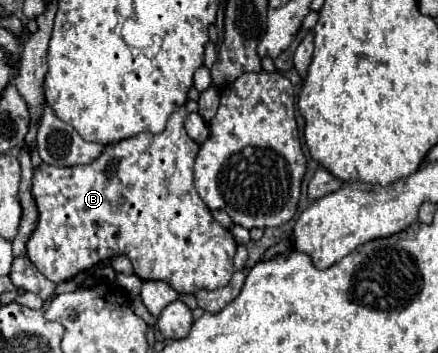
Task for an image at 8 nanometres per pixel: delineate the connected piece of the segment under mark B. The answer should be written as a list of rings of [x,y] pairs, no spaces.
[[[176,111],[162,133],[140,133],[136,137],[122,139],[116,145],[104,145],[100,157],[88,165],[54,167],[42,163],[34,169],[32,179],[32,195],[36,199],[40,219],[28,241],[28,259],[54,283],[68,281],[102,261],[126,255],[140,279],[164,281],[178,293],[198,293],[200,289],[218,289],[228,285],[234,273],[232,257],[238,245],[232,233],[212,219],[210,209],[200,201],[194,189],[192,167],[196,153],[198,145],[188,137],[182,113]]]

